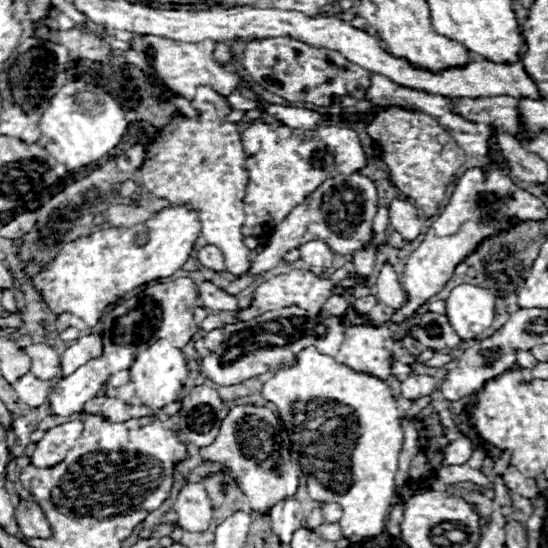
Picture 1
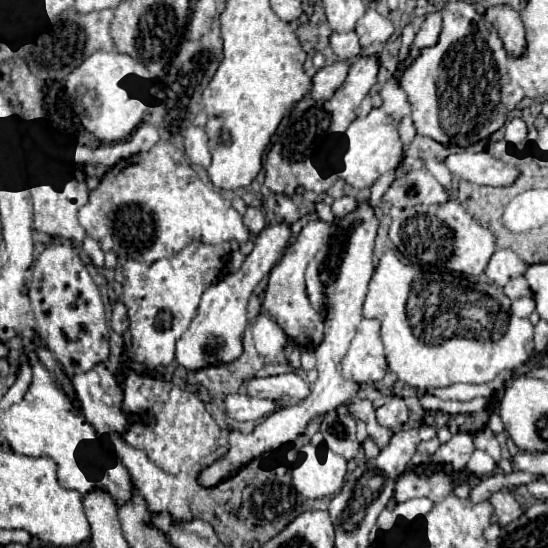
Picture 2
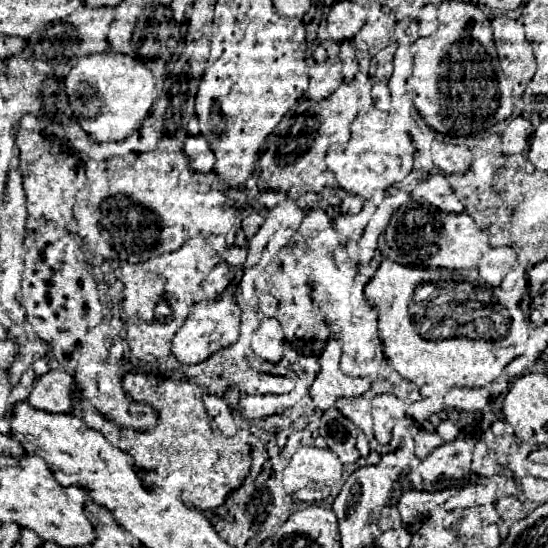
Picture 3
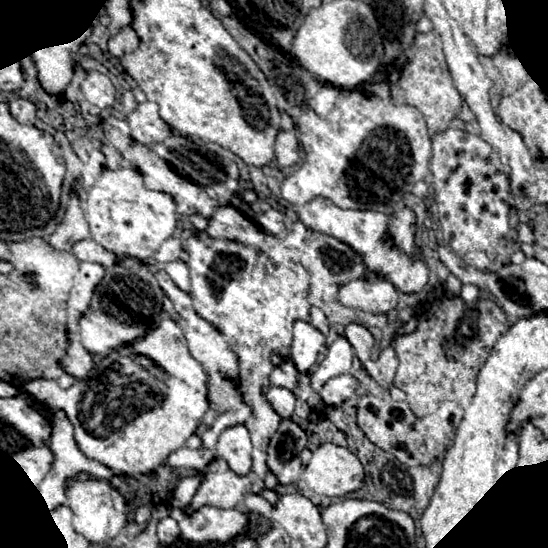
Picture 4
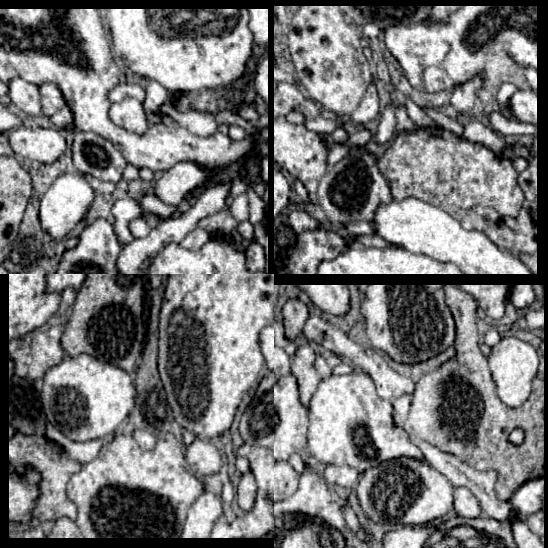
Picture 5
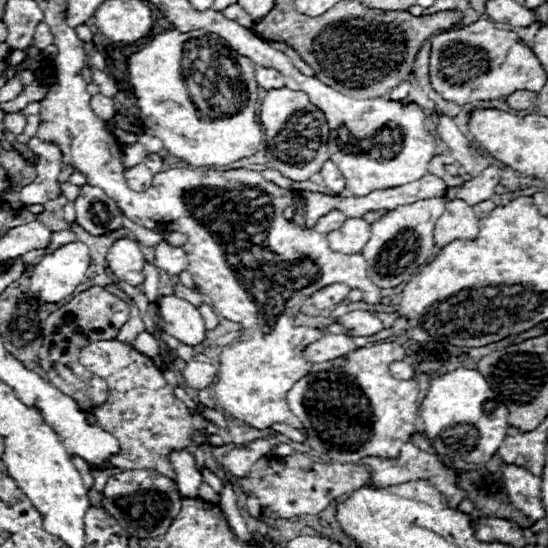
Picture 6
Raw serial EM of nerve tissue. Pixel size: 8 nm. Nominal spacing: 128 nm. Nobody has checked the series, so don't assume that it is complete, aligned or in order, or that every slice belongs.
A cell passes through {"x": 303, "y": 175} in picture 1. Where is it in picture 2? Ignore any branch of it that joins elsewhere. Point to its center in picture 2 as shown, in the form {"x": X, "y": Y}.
{"x": 161, "y": 303}

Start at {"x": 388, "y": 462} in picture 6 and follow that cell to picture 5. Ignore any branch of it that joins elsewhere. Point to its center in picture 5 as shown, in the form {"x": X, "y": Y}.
{"x": 56, "y": 468}

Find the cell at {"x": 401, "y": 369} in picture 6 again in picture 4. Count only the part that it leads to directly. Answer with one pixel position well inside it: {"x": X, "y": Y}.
{"x": 326, "y": 100}

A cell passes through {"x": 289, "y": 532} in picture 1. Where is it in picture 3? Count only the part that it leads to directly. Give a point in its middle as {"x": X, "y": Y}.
{"x": 495, "y": 264}

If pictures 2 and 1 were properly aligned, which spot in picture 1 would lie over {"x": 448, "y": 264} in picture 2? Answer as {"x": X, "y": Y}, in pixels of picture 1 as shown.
{"x": 278, "y": 449}

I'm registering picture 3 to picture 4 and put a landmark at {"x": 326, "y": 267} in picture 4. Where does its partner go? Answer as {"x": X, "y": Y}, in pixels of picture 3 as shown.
{"x": 224, "y": 291}

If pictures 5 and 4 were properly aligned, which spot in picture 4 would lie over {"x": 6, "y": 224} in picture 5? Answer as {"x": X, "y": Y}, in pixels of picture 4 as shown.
{"x": 398, "y": 450}

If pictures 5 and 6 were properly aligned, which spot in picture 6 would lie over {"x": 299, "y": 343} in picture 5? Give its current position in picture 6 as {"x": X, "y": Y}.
{"x": 471, "y": 181}

